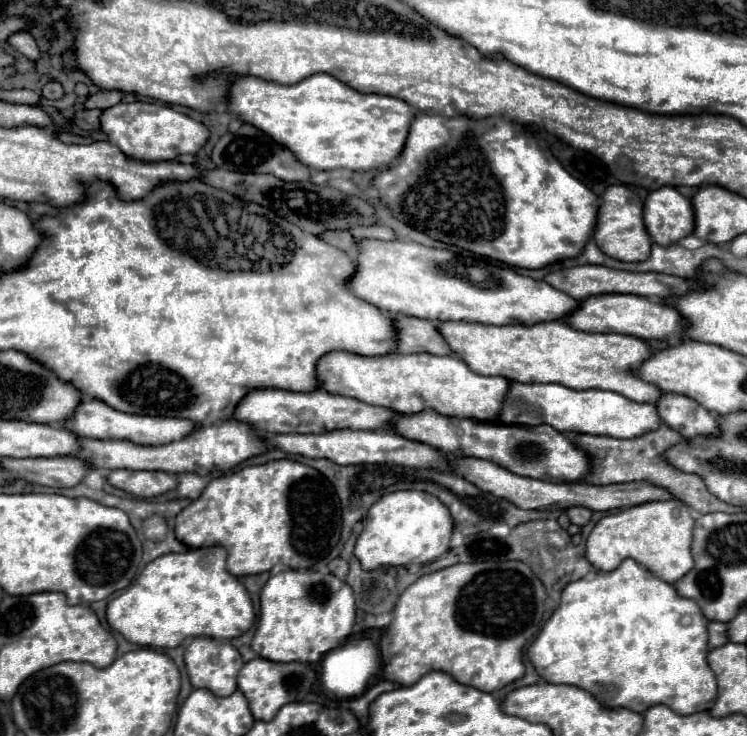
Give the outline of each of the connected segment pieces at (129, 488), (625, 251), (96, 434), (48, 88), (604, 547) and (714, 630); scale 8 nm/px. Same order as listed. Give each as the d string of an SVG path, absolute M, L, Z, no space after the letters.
M115 469L109 473L107 481L137 497L155 497L161 495L177 485L175 477L163 471L129 471L129 469Z
M611 185L601 195L601 207L597 213L593 239L597 247L619 261L645 261L647 253L651 251L651 237L643 225L643 199L637 197L625 185Z
M83 399L69 421L63 423L65 429L79 437L91 437L91 439L127 439L135 441L137 445L165 445L171 441L179 441L179 437L185 437L187 433L195 431L195 423L183 421L181 417L151 417L151 415L131 415L117 409L111 409L109 405L103 405L103 401L95 399Z
M49 81L49 83L43 87L41 95L43 95L45 99L61 99L61 97L63 97L63 87L61 87L59 81Z
M679 499L667 501L649 501L629 509L623 509L615 515L603 517L587 539L587 559L601 571L611 571L621 565L625 559L635 559L647 569L655 569L663 581L675 583L689 569L693 569L693 523L695 519L689 513L689 507Z
M711 621L709 623L709 647L715 649L719 645L725 645L727 641L729 641L729 637L727 637L727 623Z

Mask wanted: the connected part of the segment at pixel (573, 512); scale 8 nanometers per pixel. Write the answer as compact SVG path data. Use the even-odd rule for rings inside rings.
M569 507L569 509L567 509L567 515L569 515L571 523L575 523L575 525L579 525L579 527L583 527L585 523L589 523L591 513L593 513L593 511L587 509L587 507Z

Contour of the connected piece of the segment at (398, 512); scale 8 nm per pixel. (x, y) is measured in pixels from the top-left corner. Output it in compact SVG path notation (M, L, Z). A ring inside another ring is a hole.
M393 491L369 507L363 531L355 543L355 555L361 567L371 571L385 565L425 565L449 551L453 519L449 509L425 491Z

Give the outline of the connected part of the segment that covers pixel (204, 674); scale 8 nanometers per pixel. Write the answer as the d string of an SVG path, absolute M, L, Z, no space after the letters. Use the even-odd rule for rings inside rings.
M195 637L185 649L185 665L193 687L227 697L237 689L235 677L243 667L243 659L227 641Z

